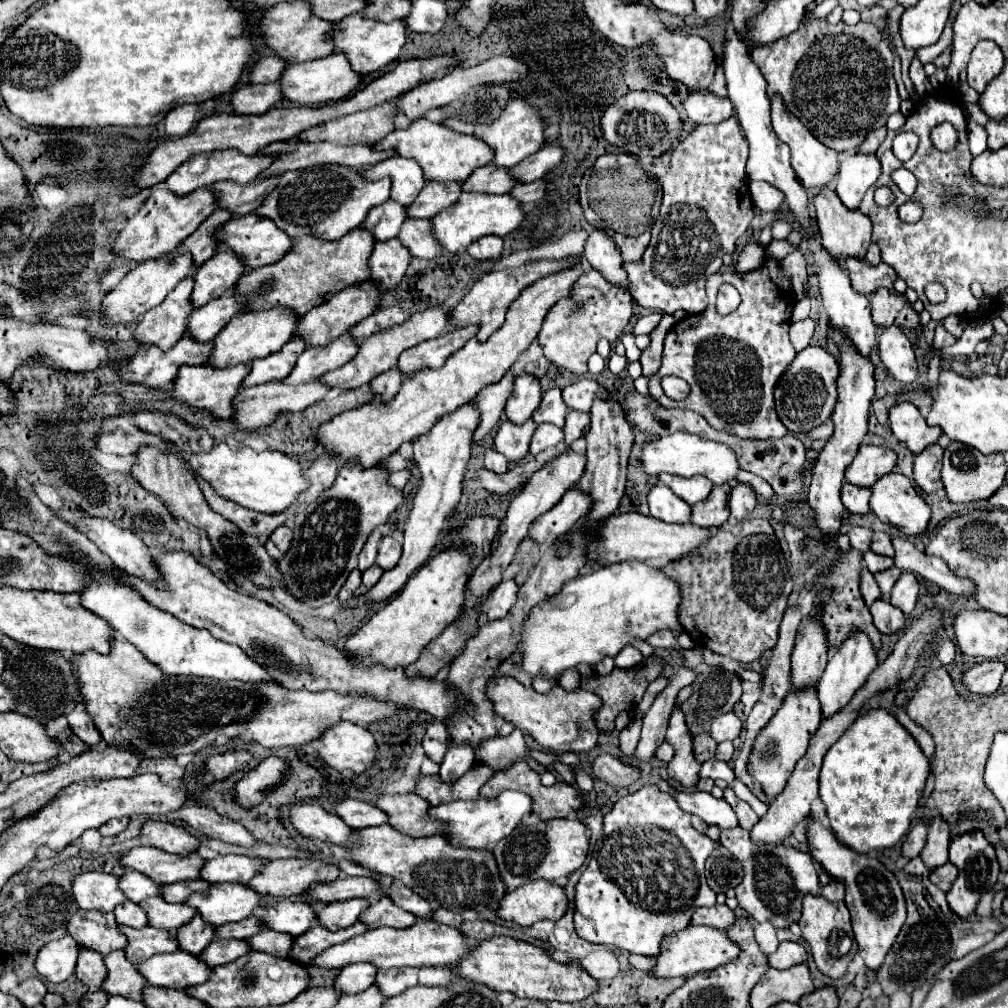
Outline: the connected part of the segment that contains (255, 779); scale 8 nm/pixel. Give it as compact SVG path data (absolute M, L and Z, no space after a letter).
M268 756L262 760L254 770L246 772L244 778L236 784L236 798L244 808L252 808L260 804L264 798L264 792L272 786L280 784L288 766L278 756Z

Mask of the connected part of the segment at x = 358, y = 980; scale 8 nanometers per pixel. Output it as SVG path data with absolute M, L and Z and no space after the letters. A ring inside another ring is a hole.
M370 962L348 964L346 968L342 968L338 978L334 980L334 986L338 990L342 990L344 994L364 992L366 988L370 988L376 982L376 972L378 972L378 968Z

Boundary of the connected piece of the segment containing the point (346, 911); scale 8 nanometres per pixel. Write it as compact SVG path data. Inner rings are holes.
M352 898L352 900L344 900L344 902L330 902L326 904L320 914L318 914L318 922L324 924L328 930L342 930L342 928L350 928L354 922L358 922L360 914L370 906L370 902L366 898Z

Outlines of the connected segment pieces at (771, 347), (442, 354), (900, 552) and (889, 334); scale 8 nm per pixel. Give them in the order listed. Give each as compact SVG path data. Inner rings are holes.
M766 260L758 270L746 274L716 272L708 276L708 308L700 312L700 316L686 316L670 328L664 340L662 366L658 374L650 378L650 394L664 408L698 412L712 428L740 438L768 440L782 438L788 432L774 410L774 386L796 358L796 350L788 340L794 300L776 280L786 280L786 276L772 260ZM724 282L732 284L742 298L738 310L728 316L720 316L714 308L716 292ZM662 376L684 378L690 384L688 398L678 402L670 400L662 390Z
M464 326L460 330L448 330L440 338L420 342L418 346L412 346L402 352L398 368L404 374L412 374L420 368L440 368L446 362L446 358L460 350L476 332L478 326Z
M890 536L890 538L894 544L894 550L896 550L894 564L902 572L908 570L908 572L920 574L924 580L940 586L948 594L974 598L974 594L976 594L976 582L974 580L954 574L940 556L930 556L930 554L918 550L910 540L900 538L900 536Z
M888 326L878 338L878 352L886 370L900 382L916 380L916 356L910 340L898 326Z

